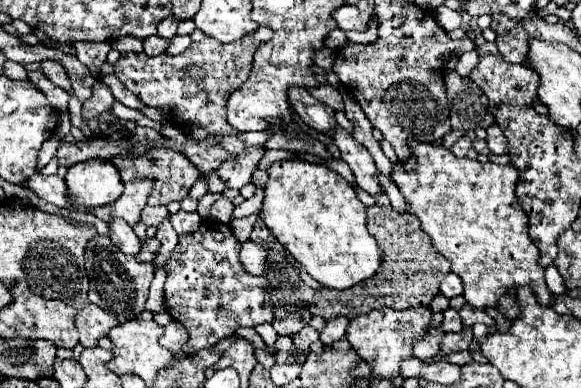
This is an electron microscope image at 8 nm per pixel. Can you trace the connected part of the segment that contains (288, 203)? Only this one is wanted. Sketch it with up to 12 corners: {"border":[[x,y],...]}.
{"border":[[304,160],[266,172],[264,224],[314,280],[380,268],[366,206]]}

